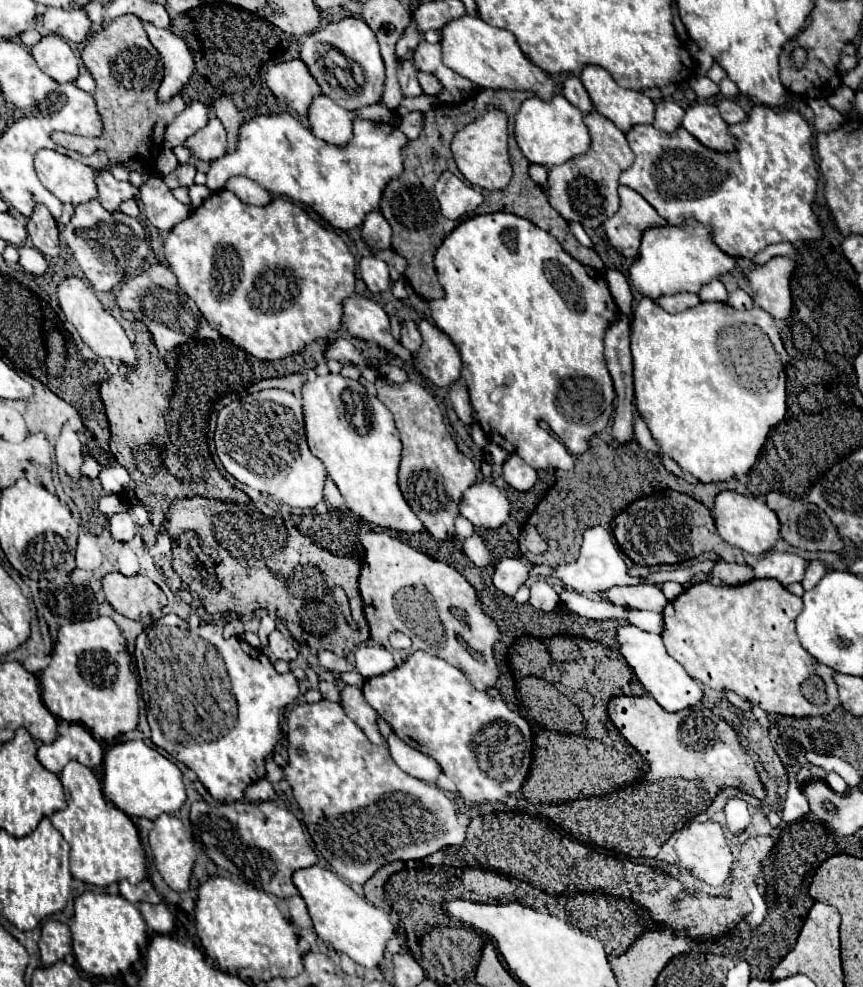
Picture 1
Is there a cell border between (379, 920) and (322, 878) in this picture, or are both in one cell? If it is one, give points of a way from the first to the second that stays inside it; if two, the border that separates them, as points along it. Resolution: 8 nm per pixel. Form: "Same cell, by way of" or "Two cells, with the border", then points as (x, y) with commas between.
Same cell, by way of (346, 905)

